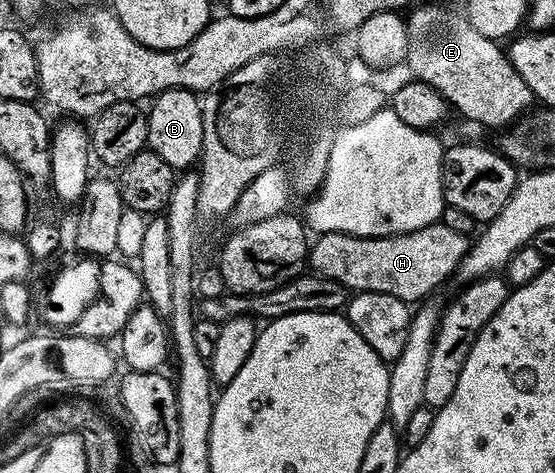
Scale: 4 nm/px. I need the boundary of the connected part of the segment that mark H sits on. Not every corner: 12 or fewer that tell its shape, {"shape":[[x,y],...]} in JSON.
{"shape":[[441,222],[395,236],[324,232],[317,275],[411,298],[472,243]]}

